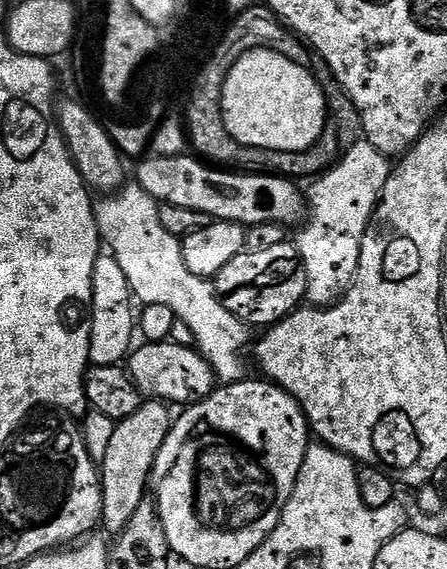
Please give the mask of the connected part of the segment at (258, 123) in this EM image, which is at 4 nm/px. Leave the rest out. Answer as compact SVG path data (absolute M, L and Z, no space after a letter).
M263 49L242 54L231 67L235 69L234 142L281 152L301 152L318 143L329 117L326 96L310 69Z

